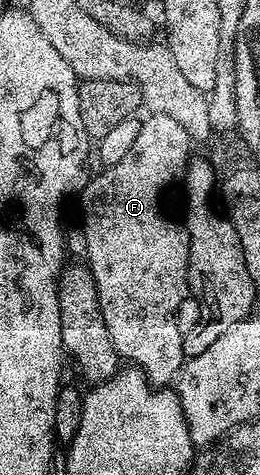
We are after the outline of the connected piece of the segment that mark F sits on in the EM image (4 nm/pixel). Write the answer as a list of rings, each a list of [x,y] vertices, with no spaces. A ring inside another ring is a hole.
[[[149,114],[139,128],[139,137],[131,144],[131,152],[113,166],[105,166],[102,174],[88,179],[79,195],[81,226],[85,229],[85,254],[95,288],[99,292],[99,308],[111,332],[118,359],[127,361],[145,373],[153,384],[169,384],[185,365],[185,338],[177,327],[177,309],[189,294],[189,234],[180,221],[165,215],[161,197],[173,181],[180,179],[189,163],[191,139],[175,120],[162,114]]]

